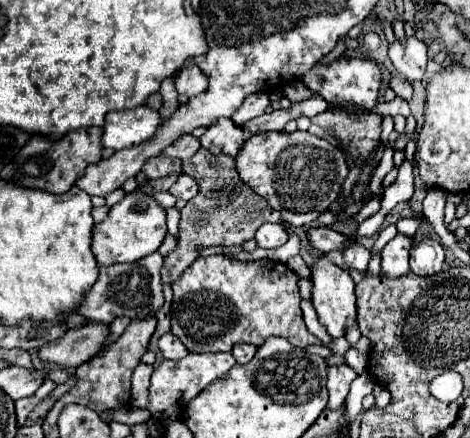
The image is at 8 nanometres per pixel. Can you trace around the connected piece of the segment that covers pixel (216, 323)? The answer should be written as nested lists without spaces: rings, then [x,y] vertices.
[[[223,254],[211,258],[197,258],[185,272],[179,276],[177,282],[171,284],[173,288],[173,306],[171,306],[171,326],[173,334],[189,346],[191,352],[231,352],[231,346],[237,342],[247,342],[253,346],[261,346],[271,336],[287,338],[297,348],[307,348],[309,344],[321,344],[305,326],[303,314],[299,308],[299,276],[287,268],[285,264],[261,260],[261,262],[243,262]]]

